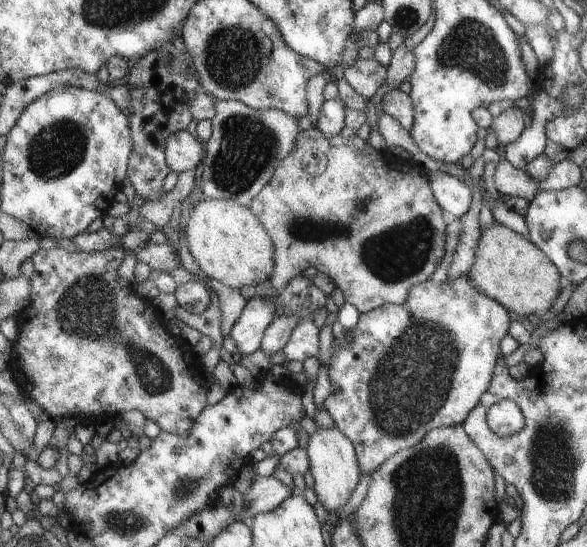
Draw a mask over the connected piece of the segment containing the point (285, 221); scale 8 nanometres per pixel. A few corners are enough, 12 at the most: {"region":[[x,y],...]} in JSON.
{"region":[[301,131],[249,207],[360,314],[443,257],[415,161]]}

